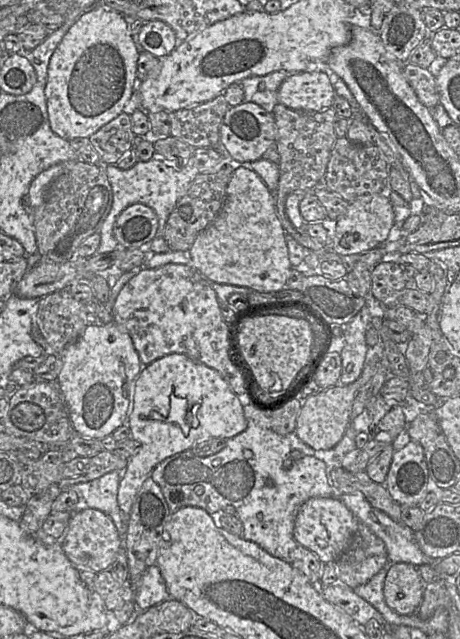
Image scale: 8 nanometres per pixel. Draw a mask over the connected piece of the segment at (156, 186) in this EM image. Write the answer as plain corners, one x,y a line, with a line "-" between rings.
152,157
149,161
137,161
127,170
122,170
117,165
103,165
113,192
111,211
105,219
101,231
101,241
97,249
98,254
112,252
119,244
114,237
113,227
119,214
128,206
136,203
144,204
154,210
158,217
158,230
151,241
151,251
154,253
167,253
172,251
164,239
164,230
167,219
176,205
178,199
186,192
188,185
199,174
193,165
184,168
174,167
159,157

